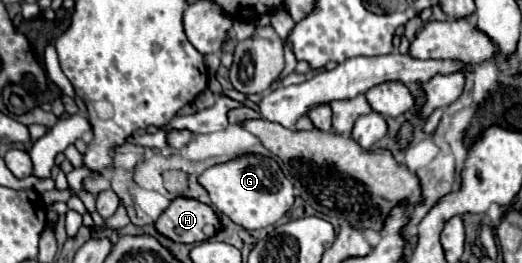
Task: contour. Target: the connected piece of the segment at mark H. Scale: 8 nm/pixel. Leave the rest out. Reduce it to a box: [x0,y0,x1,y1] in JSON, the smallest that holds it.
[156,197,222,243]

